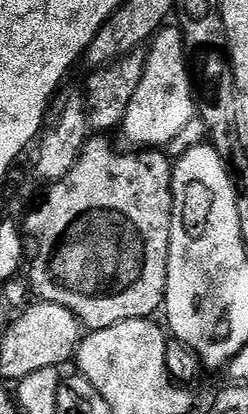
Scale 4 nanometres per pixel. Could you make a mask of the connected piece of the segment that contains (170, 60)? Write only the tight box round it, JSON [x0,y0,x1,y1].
[118,26,198,150]

